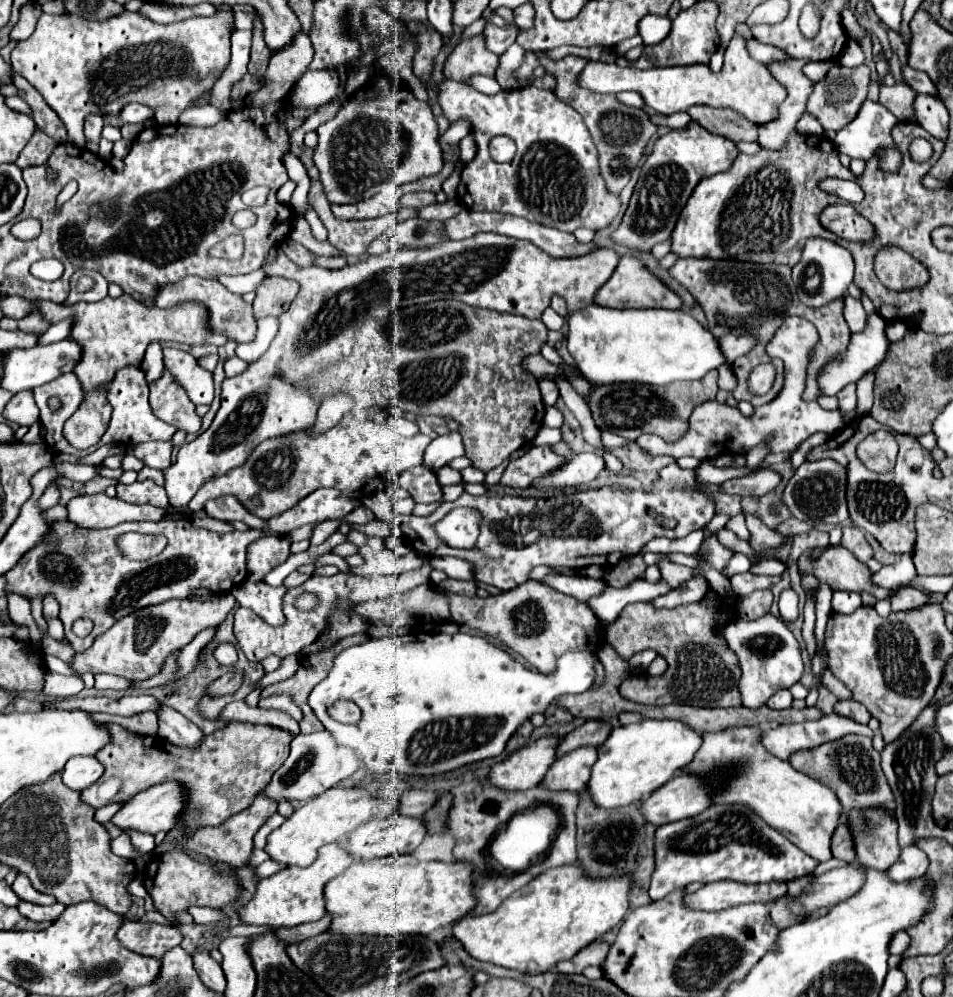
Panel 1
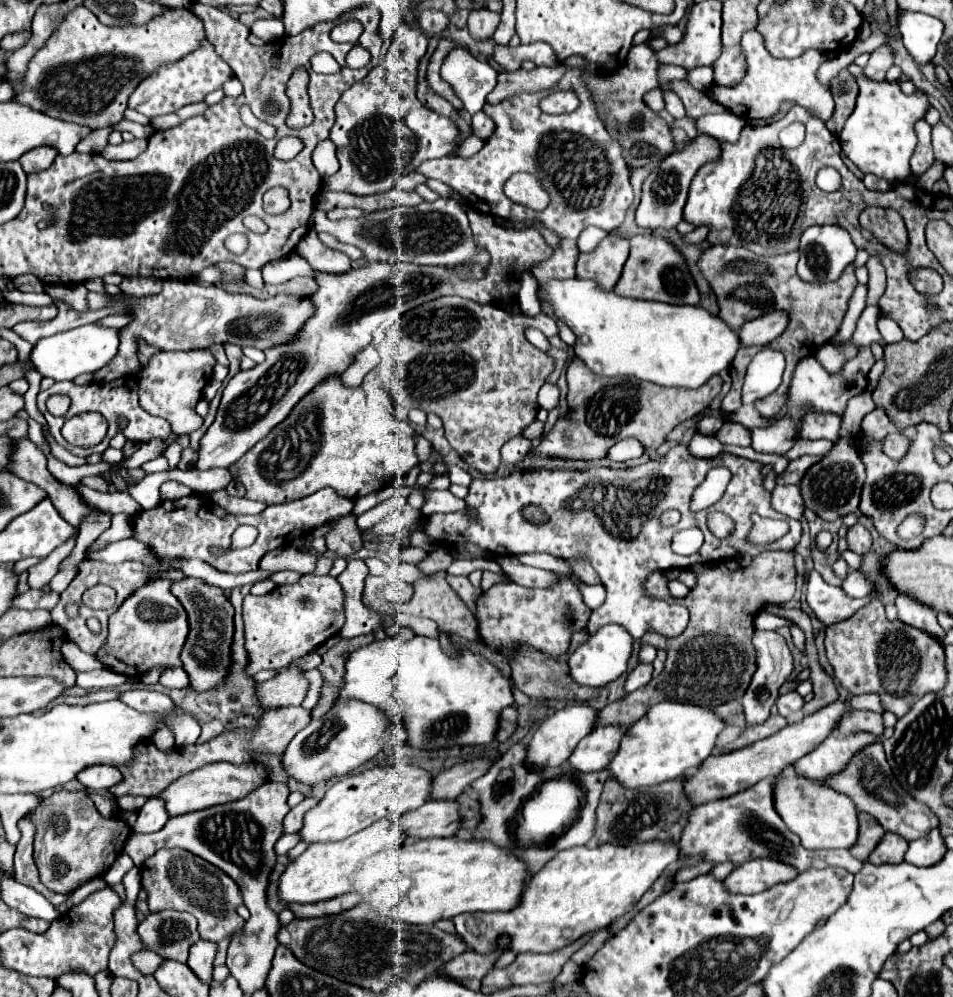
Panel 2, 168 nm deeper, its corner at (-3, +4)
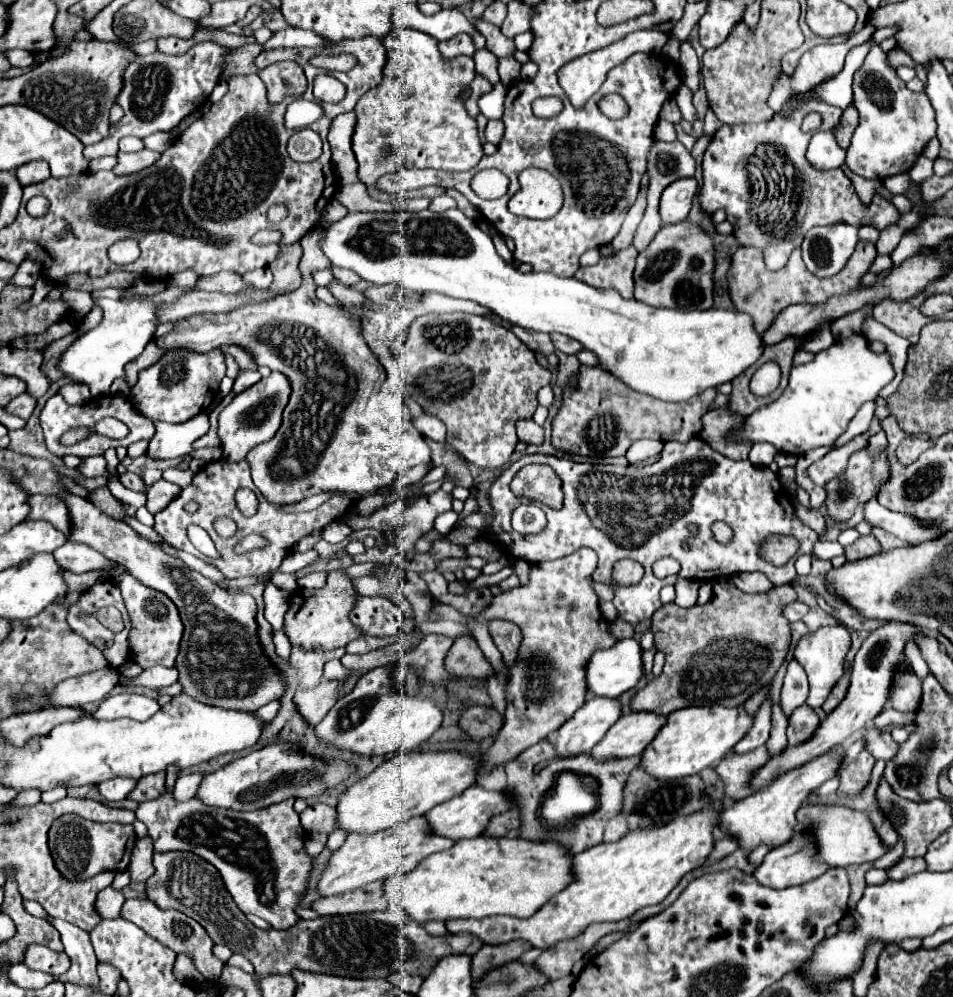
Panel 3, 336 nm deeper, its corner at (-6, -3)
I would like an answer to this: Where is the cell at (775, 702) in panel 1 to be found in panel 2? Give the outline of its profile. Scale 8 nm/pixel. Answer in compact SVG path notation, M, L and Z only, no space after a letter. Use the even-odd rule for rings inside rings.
M787 692L787 694L779 696L779 700L777 700L777 708L783 718L789 718L793 712L801 712L803 704L805 704L805 700L797 692Z

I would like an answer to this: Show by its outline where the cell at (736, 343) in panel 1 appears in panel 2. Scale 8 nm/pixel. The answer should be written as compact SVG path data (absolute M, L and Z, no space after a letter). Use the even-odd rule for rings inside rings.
M787 310L767 312L747 324L743 324L739 338L743 346L767 346L771 340L781 336L789 324Z

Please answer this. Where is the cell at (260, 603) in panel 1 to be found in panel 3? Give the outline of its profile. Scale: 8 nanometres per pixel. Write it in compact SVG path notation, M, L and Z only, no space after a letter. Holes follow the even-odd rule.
M276 573L276 575L272 577L272 583L274 583L278 589L288 591L288 593L292 593L292 591L298 587L296 577L294 577L294 575L288 575L288 573Z

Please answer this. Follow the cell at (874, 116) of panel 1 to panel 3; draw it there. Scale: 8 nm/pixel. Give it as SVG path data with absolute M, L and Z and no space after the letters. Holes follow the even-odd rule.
M874 39L868 41L870 51L864 59L864 65L854 73L854 105L860 111L860 125L854 131L852 143L846 151L846 165L860 177L866 179L880 179L884 181L886 177L898 175L898 173L908 173L922 153L926 141L930 141L936 135L936 119L932 111L932 103L926 93L912 93L904 81L896 77L896 73L888 67L886 63L886 53L878 47Z

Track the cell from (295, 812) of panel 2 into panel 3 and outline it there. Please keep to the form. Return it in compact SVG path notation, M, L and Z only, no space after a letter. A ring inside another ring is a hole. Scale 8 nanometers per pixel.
M320 801L308 805L308 809L300 815L300 821L302 821L302 827L308 833L326 833L326 835L330 835L334 831L334 825L336 825L334 809L320 803Z

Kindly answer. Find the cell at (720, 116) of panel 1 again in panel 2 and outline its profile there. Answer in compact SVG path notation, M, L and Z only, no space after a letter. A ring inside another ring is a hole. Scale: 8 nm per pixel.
M673 80L673 82L669 82L667 88L681 98L681 102L685 104L687 116L691 116L691 118L701 118L701 116L705 116L705 114L717 114L717 112L723 112L723 110L725 110L723 104L711 100L711 98L709 98L707 94L703 94L703 92L693 90L693 88L691 88L687 82L683 82L683 80Z

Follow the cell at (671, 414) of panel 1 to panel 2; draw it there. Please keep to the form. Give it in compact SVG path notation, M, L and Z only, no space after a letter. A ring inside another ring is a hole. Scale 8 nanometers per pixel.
M573 358L567 366L567 404L569 412L541 438L537 456L557 456L573 460L599 460L605 458L607 448L623 438L637 438L645 448L659 448L667 434L685 420L691 420L719 394L723 380L709 378L703 388L665 388L637 378L601 378L591 372L581 358Z

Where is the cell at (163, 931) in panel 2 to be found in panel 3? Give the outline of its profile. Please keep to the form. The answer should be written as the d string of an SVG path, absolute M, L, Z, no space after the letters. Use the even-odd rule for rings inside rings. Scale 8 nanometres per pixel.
M128 899L124 903L120 915L124 919L128 919L130 923L138 925L146 935L150 935L152 939L160 941L168 949L188 955L194 961L196 969L206 977L206 981L216 981L220 977L220 971L222 971L224 965L220 965L220 961L212 955L212 945L214 945L212 939L208 937L204 927L200 923L196 923L194 919L190 919L188 915L184 915L180 911L172 911L172 909L170 911L162 911L148 899Z

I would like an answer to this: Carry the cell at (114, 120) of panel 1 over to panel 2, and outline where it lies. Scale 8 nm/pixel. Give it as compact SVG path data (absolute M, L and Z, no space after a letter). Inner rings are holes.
M205 40L205 44L201 44L201 48L197 48L189 56L183 56L183 60L177 60L173 64L163 64L153 72L153 76L147 76L145 80L141 80L141 84L135 88L133 96L129 96L127 106L149 118L177 112L179 108L183 108L187 104L201 102L209 92L221 88L221 84L225 80L229 80L231 76L233 76L231 68L217 56L211 42Z

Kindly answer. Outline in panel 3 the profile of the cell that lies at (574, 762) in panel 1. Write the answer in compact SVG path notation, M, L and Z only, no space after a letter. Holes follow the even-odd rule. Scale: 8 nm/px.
M652 713L622 715L618 723L608 729L604 739L598 745L594 745L590 755L598 759L598 763L640 755L662 725L664 717Z

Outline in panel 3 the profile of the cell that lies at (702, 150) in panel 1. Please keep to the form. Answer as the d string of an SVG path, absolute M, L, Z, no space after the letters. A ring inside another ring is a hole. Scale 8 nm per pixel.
M684 177L684 179L676 179L674 183L670 183L662 191L662 197L660 197L662 225L672 225L672 223L686 221L696 189L698 189L696 179L694 177Z

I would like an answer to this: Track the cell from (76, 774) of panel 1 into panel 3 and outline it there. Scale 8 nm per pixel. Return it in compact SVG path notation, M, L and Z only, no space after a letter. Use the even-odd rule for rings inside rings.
M110 779L108 783L100 783L98 791L106 801L122 801L136 787L136 779Z

